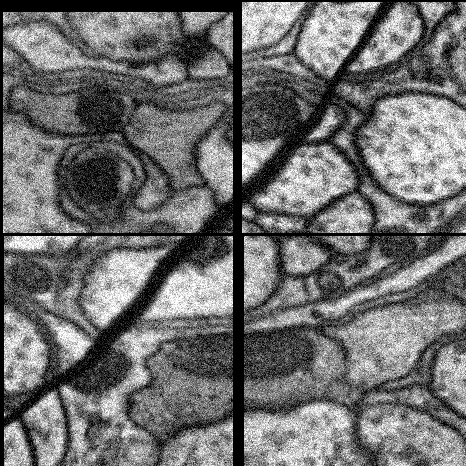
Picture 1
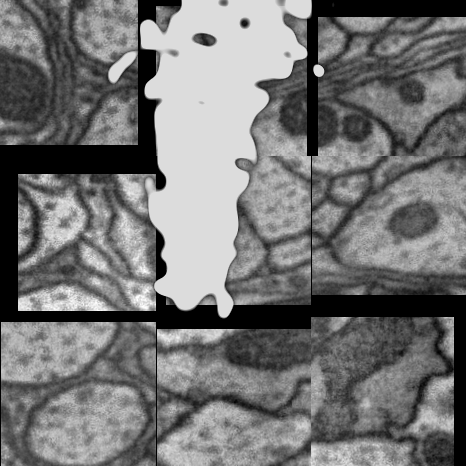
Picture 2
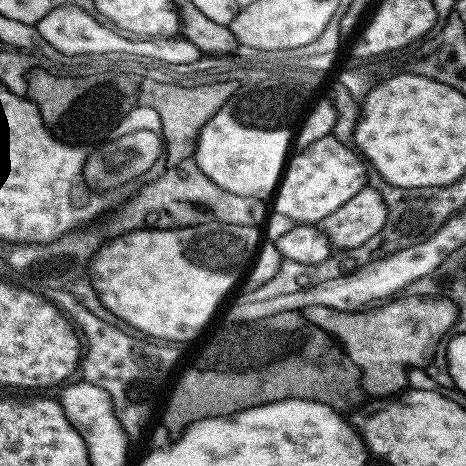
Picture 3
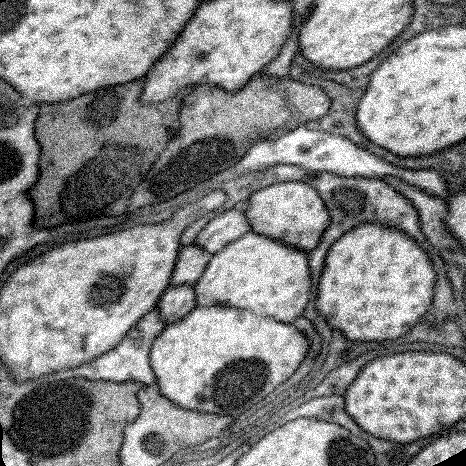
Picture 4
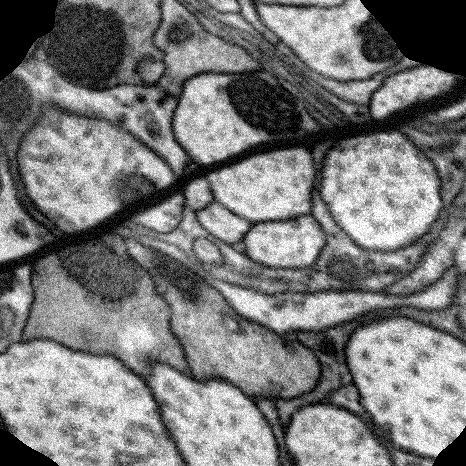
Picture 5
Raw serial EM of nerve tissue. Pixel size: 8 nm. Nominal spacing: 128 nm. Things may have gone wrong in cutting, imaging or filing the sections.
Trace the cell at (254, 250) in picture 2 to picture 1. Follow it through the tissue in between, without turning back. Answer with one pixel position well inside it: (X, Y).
(346, 226)

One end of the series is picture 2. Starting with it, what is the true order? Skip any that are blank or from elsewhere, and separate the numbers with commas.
2, 4, 5, 3, 1

